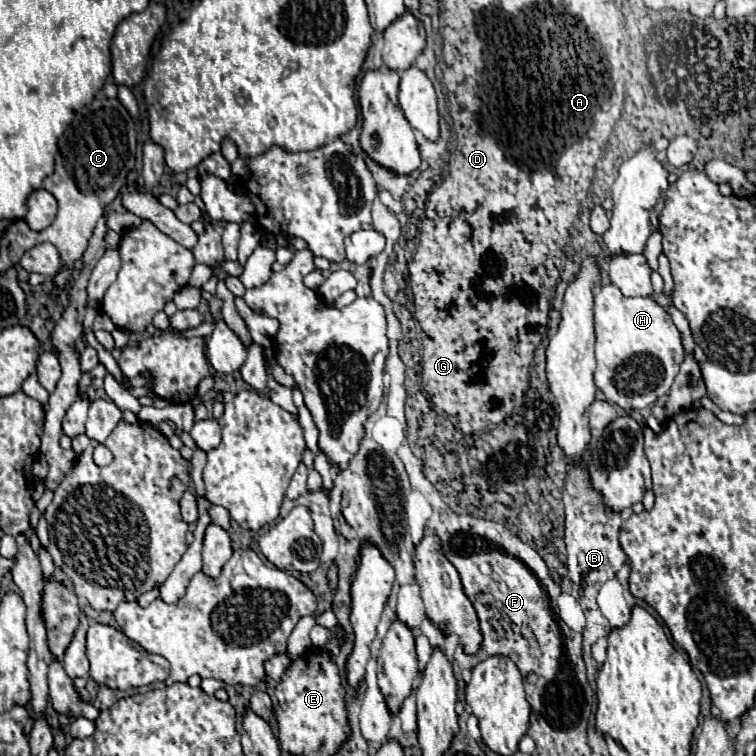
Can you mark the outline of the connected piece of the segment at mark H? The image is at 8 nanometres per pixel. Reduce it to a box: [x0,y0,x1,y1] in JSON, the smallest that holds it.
[594,286,685,410]

